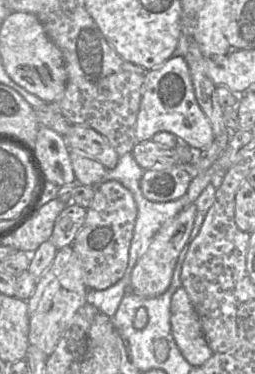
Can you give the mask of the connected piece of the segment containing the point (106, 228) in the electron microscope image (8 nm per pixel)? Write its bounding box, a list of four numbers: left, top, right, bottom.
[71,180,137,290]

